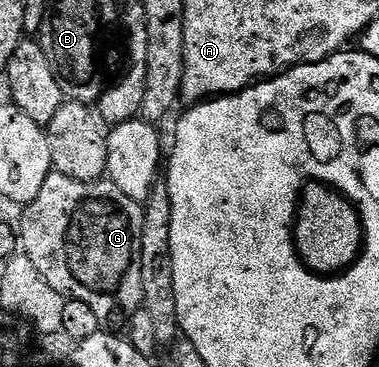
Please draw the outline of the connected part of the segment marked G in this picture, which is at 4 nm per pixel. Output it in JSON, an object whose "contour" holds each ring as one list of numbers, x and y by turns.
{"contour":[[51,171,33,202,25,205,20,223,20,248,40,270,44,282,64,298,88,302,99,325,106,330,122,330,143,307,144,281,140,274,140,254,144,234,144,207,124,194,109,178,80,182,68,174]]}

